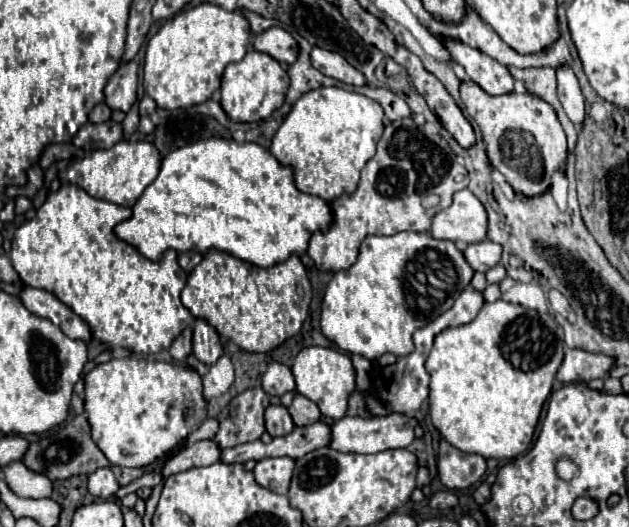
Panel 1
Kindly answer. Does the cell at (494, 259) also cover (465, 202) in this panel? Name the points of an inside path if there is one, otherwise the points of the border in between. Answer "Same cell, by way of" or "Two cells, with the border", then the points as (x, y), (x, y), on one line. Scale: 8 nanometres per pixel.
Two cells, with the border (462, 249), (466, 248), (468, 245), (471, 245), (472, 243), (479, 243), (480, 241), (485, 241), (487, 238)

